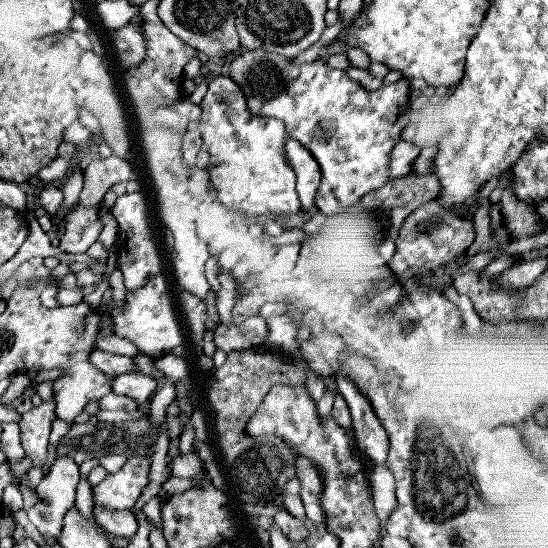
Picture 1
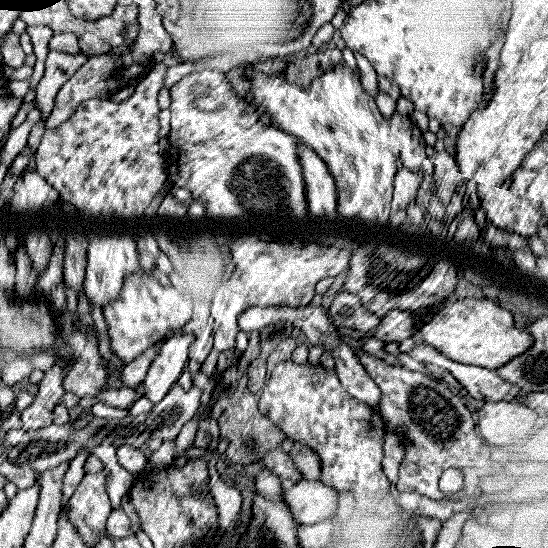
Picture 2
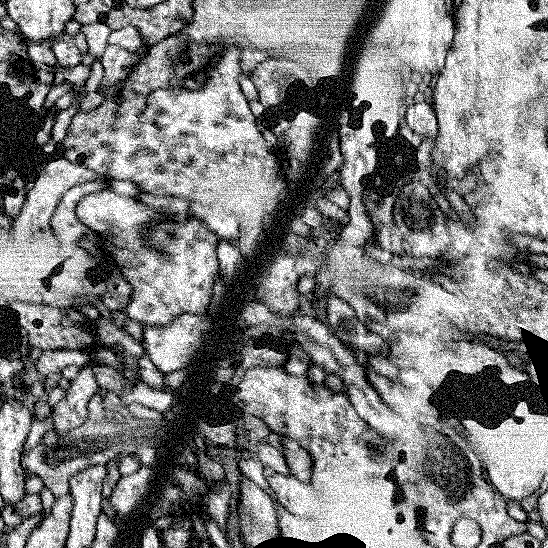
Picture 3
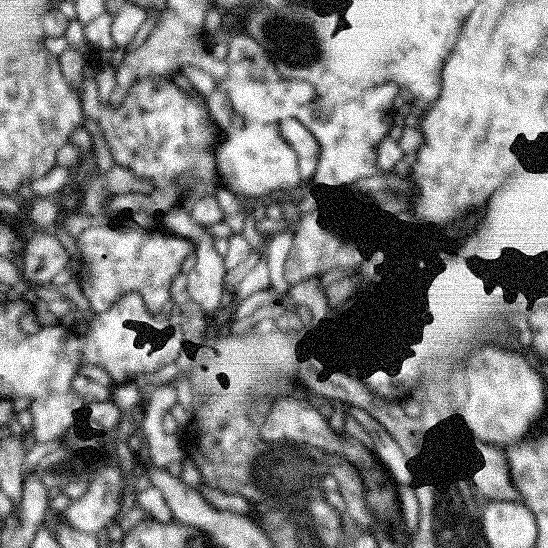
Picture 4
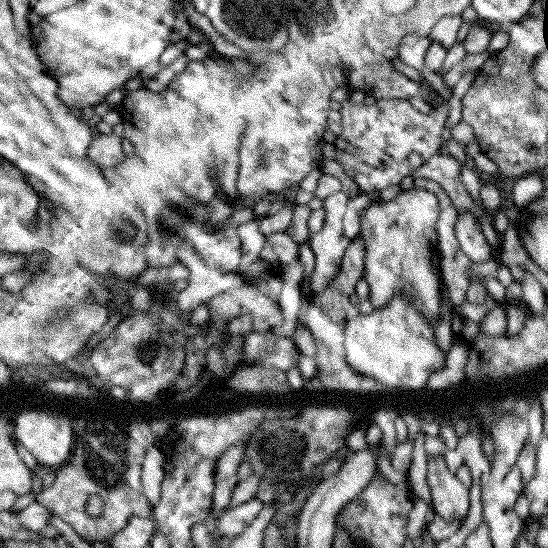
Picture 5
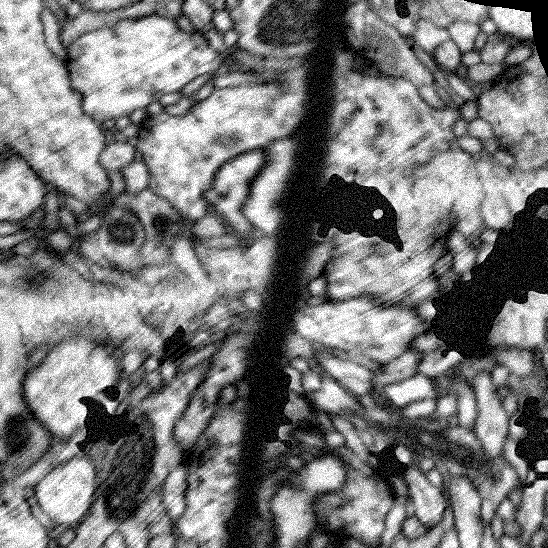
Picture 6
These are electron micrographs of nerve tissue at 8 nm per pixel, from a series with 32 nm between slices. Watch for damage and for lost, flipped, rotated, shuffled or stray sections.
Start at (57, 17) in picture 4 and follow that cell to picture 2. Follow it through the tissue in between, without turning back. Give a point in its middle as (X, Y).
(12, 55)

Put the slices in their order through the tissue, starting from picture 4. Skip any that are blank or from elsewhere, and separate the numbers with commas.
4, 1, 5, 6, 3, 2

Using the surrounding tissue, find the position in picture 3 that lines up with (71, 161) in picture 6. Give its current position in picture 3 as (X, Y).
(461, 127)

